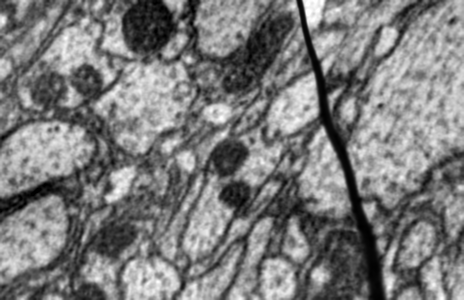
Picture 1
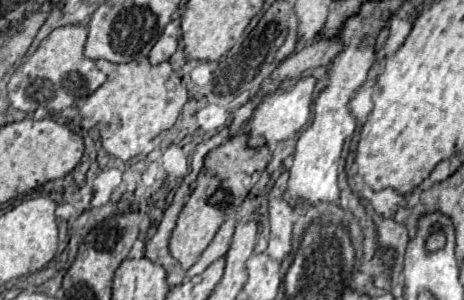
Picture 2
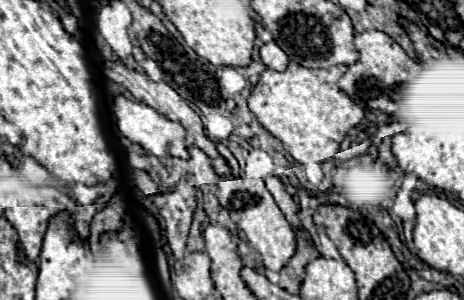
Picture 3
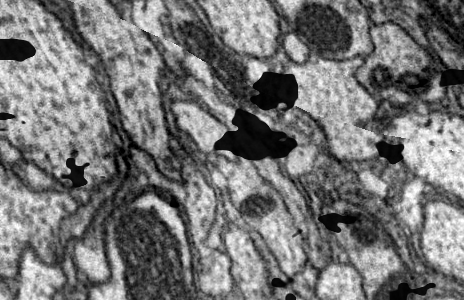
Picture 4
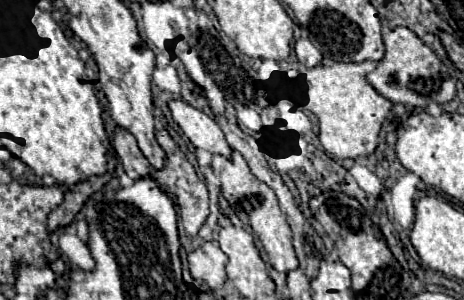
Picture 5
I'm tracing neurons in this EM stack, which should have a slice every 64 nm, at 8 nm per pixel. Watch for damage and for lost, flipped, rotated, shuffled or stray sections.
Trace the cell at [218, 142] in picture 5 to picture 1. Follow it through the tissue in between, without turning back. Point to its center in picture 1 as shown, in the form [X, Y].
[294, 107]

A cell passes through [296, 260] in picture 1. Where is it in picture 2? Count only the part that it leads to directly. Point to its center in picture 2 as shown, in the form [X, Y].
[280, 214]

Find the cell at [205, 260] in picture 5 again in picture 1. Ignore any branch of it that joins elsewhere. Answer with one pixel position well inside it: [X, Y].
[278, 277]

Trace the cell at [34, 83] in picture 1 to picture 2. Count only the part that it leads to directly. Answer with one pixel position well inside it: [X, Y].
[56, 76]

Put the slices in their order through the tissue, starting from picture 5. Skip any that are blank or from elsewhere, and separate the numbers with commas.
5, 4, 3, 2, 1

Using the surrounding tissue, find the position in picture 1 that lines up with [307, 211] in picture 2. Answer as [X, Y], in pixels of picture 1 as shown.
[320, 207]

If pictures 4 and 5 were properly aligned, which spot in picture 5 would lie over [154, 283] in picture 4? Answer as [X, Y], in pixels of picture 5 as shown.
[144, 279]

